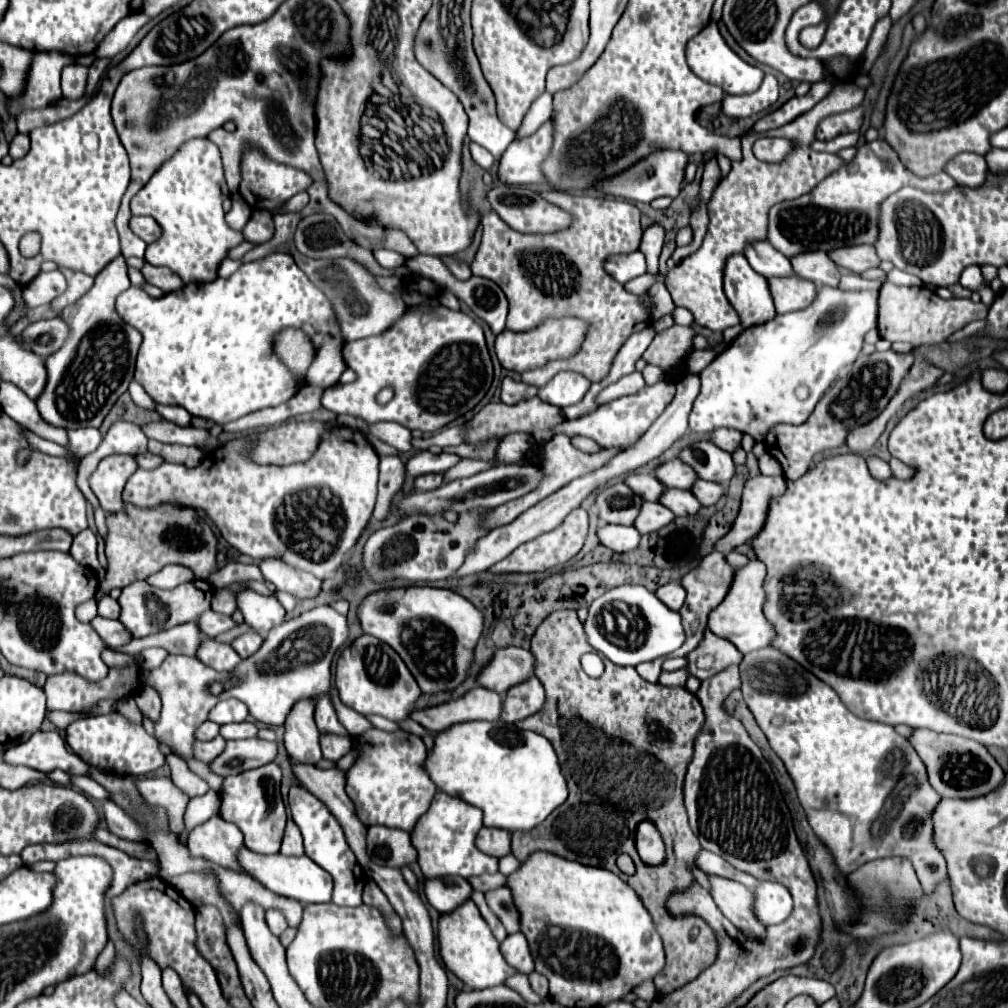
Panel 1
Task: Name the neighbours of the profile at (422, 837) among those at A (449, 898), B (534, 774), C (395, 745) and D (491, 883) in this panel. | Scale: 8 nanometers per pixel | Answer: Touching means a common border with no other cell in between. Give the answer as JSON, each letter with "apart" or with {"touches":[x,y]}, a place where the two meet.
{"A":{"touches":[447,876]},"B":{"touches":[464,801]},"C":{"touches":[425,812]},"D":{"touches":[482,873]}}

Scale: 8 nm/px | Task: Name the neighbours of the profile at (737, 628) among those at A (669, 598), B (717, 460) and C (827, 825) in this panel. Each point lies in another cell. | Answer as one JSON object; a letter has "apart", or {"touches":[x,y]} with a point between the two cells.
{"A":"apart","B":"apart","C":{"touches":[757,649]}}

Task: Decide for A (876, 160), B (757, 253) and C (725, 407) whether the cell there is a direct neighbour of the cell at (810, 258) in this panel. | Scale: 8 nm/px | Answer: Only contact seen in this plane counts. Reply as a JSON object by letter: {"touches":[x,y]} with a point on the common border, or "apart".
{"A":{"touches":[809,251]},"B":{"touches":[792,267]},"C":{"touches":[828,285]}}

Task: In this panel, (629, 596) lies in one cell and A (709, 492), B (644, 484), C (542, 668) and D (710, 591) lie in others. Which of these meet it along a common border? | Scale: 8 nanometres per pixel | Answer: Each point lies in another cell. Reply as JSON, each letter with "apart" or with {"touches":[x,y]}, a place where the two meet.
{"A":"apart","B":"apart","C":{"touches":[616,663]},"D":{"touches":[685,634]}}

